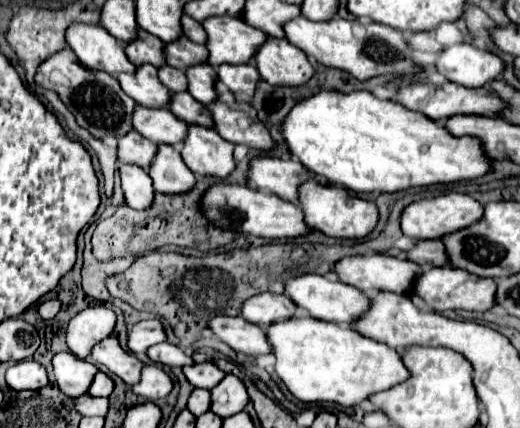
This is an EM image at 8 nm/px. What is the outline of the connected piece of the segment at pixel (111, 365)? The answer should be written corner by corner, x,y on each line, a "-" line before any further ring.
106,337
104,341
100,341
92,349
90,357
94,359
94,363
104,365
106,371
118,375
126,385
134,385
140,381
142,361
136,355
124,351
120,347
118,339
114,339
114,337

